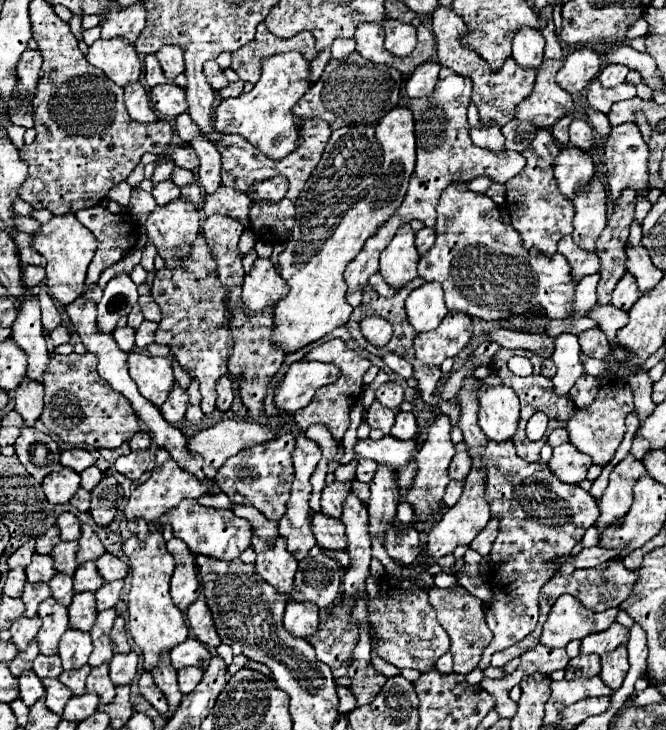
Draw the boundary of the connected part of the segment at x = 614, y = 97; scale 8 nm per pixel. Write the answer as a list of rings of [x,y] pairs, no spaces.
[[[598,78],[592,80],[588,86],[588,104],[604,114],[610,112],[612,104],[618,100],[628,100],[636,96],[636,86],[616,86],[616,88],[604,88]]]

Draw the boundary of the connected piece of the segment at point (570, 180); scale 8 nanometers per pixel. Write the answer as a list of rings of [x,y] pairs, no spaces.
[[[566,146],[554,160],[554,176],[566,198],[574,198],[578,184],[586,184],[594,176],[592,158],[576,146]]]

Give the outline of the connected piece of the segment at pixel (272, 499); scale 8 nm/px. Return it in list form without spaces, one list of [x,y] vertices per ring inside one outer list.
[[[280,434],[276,440],[266,440],[264,444],[254,444],[244,448],[236,456],[228,458],[226,464],[216,474],[216,484],[220,490],[236,504],[254,506],[258,508],[268,520],[278,522],[284,516],[284,508],[290,496],[290,484],[294,480],[292,468],[292,450],[294,450],[294,436]]]

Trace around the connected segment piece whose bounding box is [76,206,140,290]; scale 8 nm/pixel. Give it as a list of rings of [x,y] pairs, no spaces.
[[[94,206],[94,208],[80,210],[80,212],[76,214],[76,218],[78,218],[78,222],[80,222],[82,226],[86,226],[86,228],[96,236],[96,240],[100,242],[100,246],[98,246],[98,250],[96,250],[96,256],[94,256],[92,264],[88,266],[88,276],[86,276],[86,282],[84,282],[84,284],[86,284],[86,290],[92,290],[92,288],[98,284],[100,274],[102,274],[106,268],[110,268],[112,264],[120,262],[120,260],[134,248],[134,244],[136,244],[136,240],[138,240],[138,234],[140,234],[140,226],[128,216],[126,210],[122,210],[120,214],[112,214],[112,212],[108,212],[104,206]]]

